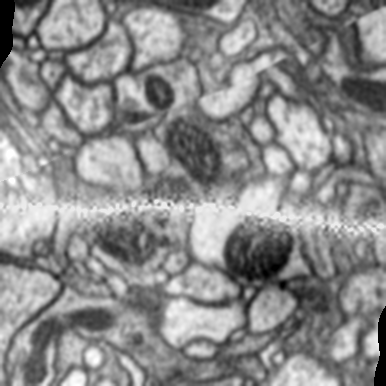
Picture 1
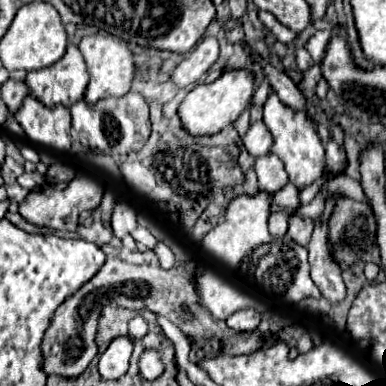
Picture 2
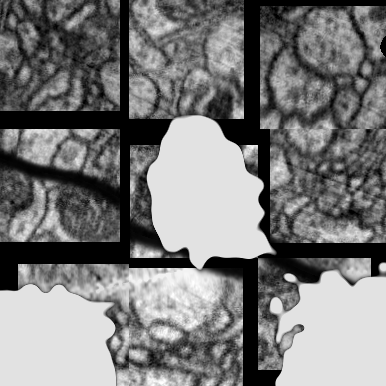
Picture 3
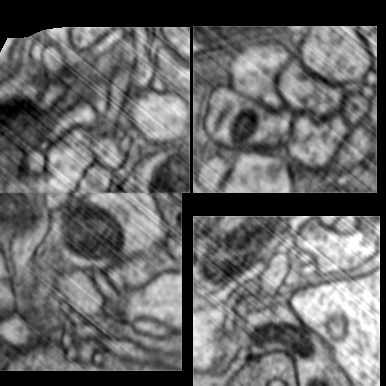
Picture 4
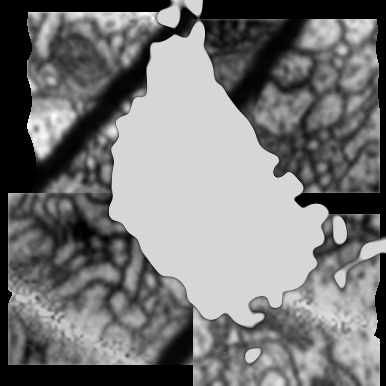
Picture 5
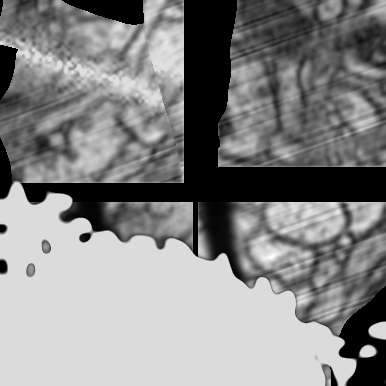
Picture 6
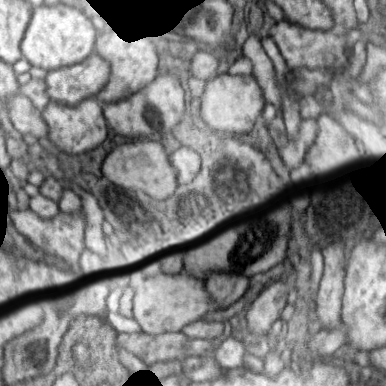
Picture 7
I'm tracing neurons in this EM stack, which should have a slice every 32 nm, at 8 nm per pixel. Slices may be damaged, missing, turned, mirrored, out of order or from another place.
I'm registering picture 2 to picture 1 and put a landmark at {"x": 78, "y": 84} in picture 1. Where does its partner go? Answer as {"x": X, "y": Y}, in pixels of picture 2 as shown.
{"x": 40, "y": 105}

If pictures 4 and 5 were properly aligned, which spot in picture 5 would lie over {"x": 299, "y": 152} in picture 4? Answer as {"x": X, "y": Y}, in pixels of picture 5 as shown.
{"x": 265, "y": 119}

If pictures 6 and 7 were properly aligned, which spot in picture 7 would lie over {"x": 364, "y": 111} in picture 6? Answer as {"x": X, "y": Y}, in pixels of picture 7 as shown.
{"x": 264, "y": 304}

